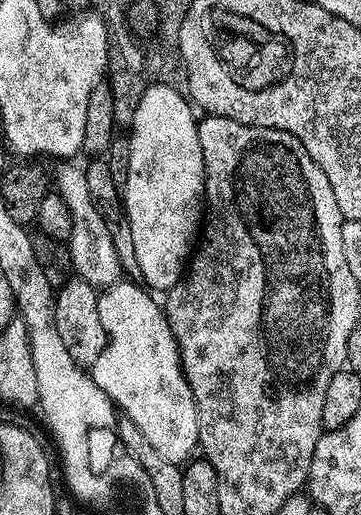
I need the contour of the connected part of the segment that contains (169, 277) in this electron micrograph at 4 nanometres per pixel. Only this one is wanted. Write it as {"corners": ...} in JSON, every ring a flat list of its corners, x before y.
{"corners":[[153,83,149,91,135,102,129,130,129,175,121,187,123,208,132,228,137,265,146,288,151,291,171,289,183,278,193,253,193,242,205,217,205,163,201,155,199,121,192,102,175,89,178,88,171,83]]}

